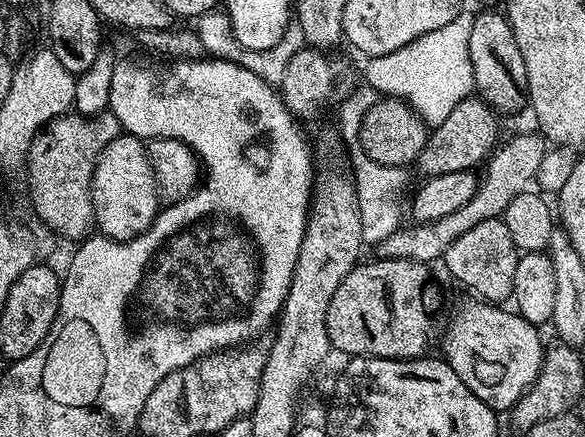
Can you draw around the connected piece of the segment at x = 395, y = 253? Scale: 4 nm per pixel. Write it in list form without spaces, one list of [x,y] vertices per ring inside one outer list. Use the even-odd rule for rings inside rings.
[[[520,134],[510,139],[506,144],[501,143],[487,159],[478,190],[458,210],[444,215],[440,219],[417,223],[414,227],[399,227],[386,240],[377,245],[376,252],[381,259],[412,260],[422,263],[433,263],[445,255],[448,246],[460,238],[467,230],[482,221],[499,219],[508,203],[522,192],[529,189],[539,172],[541,159],[548,150],[547,141],[539,134]],[[530,183],[530,184],[529,184]]]

